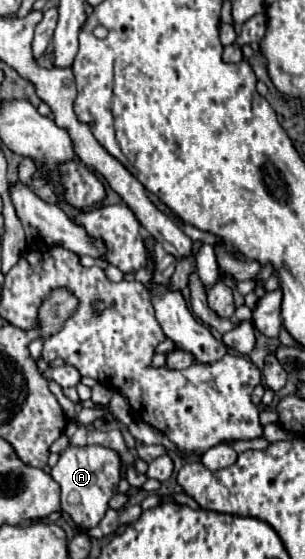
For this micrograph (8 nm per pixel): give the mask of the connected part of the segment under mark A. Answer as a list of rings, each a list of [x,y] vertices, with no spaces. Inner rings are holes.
[[[83,446],[67,448],[61,452],[59,462],[53,466],[51,476],[61,486],[61,508],[71,516],[71,520],[83,528],[93,528],[105,516],[109,500],[117,492],[121,480],[121,458],[115,450],[105,446]]]

